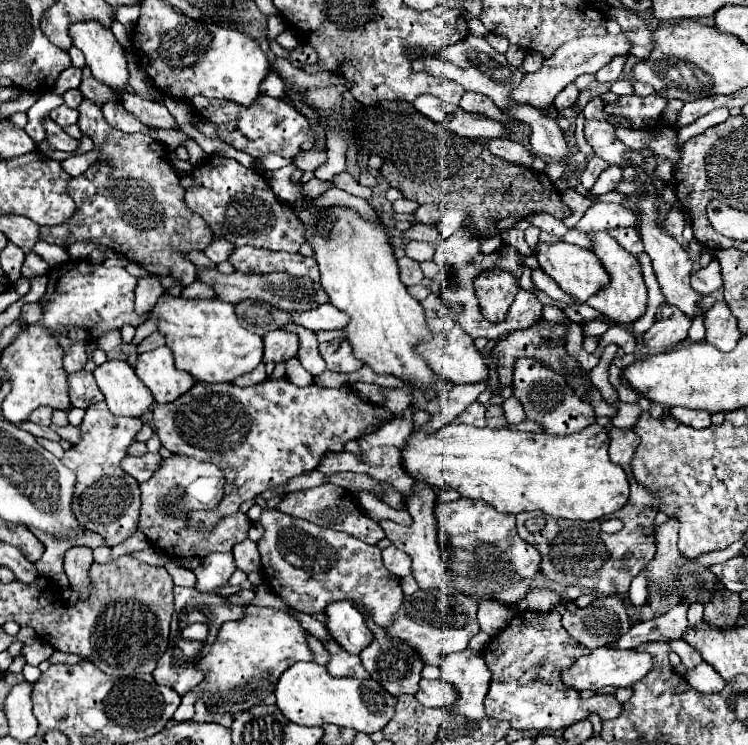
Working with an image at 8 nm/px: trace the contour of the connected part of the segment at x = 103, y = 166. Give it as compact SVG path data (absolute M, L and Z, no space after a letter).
M82 99L80 107L80 119L78 125L82 129L84 135L88 135L94 145L100 147L100 159L82 175L72 179L72 185L68 185L68 193L72 193L72 197L76 197L76 217L72 217L72 221L66 221L64 225L58 227L44 227L44 233L40 233L40 239L46 243L54 243L60 245L64 249L72 247L76 241L94 241L98 247L114 247L116 253L120 253L122 257L130 259L132 263L138 265L164 265L170 271L170 277L174 277L182 287L190 285L196 281L196 267L184 259L180 253L182 251L190 251L190 249L198 249L204 251L212 237L212 231L208 229L208 225L204 225L204 219L196 213L192 213L188 209L188 205L184 205L184 193L186 189L180 185L180 177L174 171L174 167L170 165L170 161L166 159L166 147L162 143L158 143L156 139L152 139L150 135L142 135L142 133L124 133L112 125L108 125L108 121L102 115L102 107L90 99Z

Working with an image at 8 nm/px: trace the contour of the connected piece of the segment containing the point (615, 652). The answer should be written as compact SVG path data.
M601 647L591 650L588 655L580 657L570 669L564 671L562 681L568 687L574 687L578 691L582 689L602 689L606 685L614 685L614 687L632 687L636 681L640 681L642 677L648 675L648 671L654 665L654 657L650 653L642 653L642 651L613 649L609 647Z

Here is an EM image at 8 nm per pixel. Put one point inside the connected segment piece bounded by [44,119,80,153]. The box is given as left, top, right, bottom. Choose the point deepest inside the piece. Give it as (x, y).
(58, 139)

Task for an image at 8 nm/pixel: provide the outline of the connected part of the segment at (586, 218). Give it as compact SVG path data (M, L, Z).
M594 203L586 209L582 219L574 225L576 231L606 231L612 227L634 227L636 225L636 213L628 207L616 205L616 203Z

